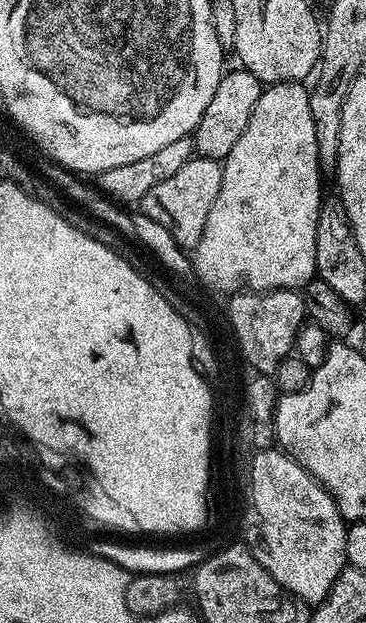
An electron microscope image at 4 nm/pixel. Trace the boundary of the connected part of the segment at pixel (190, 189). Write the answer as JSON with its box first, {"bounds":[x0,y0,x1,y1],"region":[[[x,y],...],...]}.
{"bounds":[139,157,223,249],"region":[[[194,157],[168,179],[163,179],[156,187],[151,187],[139,203],[140,212],[159,223],[175,239],[181,249],[196,249],[199,239],[203,239],[203,227],[207,227],[207,215],[219,195],[223,183],[222,162],[206,157]]]}

